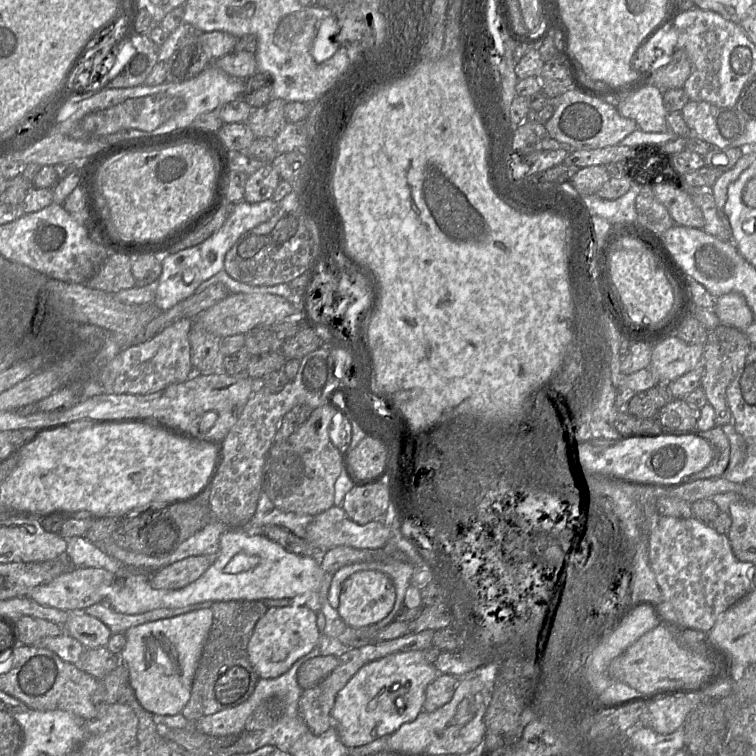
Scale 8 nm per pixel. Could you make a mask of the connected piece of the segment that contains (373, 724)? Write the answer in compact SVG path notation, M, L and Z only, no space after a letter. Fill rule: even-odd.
M427 651L396 652L363 666L338 692L331 712L342 743L359 747L415 720L423 711L427 687L439 674Z

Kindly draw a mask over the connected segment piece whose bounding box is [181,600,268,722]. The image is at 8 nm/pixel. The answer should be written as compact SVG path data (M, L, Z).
M230 600L215 602L211 609L212 626L193 679L190 699L181 711L189 722L246 701L259 680L248 660L247 646L256 623L268 607L262 601Z

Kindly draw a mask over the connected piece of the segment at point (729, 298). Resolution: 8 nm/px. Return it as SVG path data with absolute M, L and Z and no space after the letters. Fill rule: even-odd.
M731 292L717 298L715 312L720 323L745 331L754 321L754 315L745 297Z

